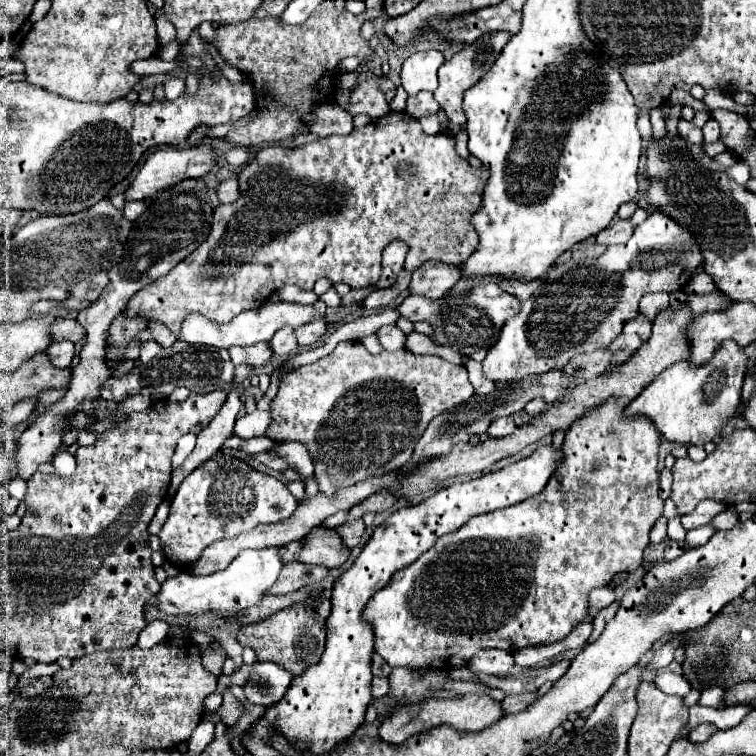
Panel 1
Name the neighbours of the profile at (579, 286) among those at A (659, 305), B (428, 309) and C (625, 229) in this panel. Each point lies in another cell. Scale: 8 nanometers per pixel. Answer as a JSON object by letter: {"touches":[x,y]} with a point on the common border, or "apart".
{"A":{"touches":[648,293]},"B":{"touches":[504,324]},"C":{"touches":[625,240]}}

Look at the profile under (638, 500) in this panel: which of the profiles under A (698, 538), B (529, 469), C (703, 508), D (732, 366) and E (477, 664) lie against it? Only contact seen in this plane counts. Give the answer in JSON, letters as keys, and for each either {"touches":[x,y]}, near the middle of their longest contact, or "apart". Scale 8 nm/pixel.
{"A":"apart","B":{"touches":[445,534]},"C":"apart","D":{"touches":[646,418]},"E":{"touches":[490,648]}}

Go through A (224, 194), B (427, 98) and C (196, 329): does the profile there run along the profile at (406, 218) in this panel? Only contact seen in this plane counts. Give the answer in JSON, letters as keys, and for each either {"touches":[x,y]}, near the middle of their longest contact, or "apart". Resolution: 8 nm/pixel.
{"A":{"touches":[237,196]},"B":{"touches":[410,115]},"C":{"touches":[216,321]}}

